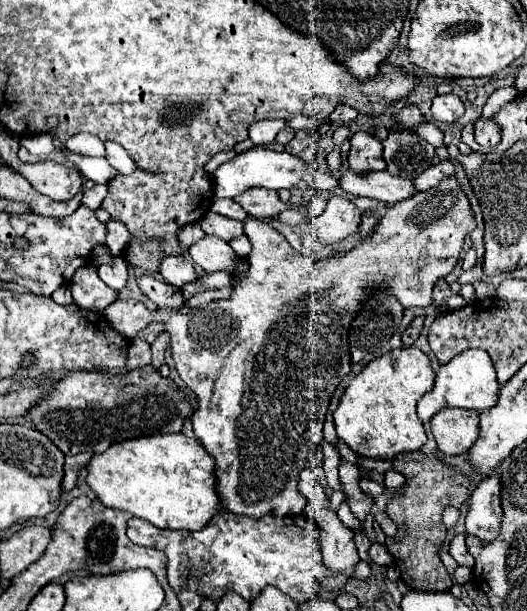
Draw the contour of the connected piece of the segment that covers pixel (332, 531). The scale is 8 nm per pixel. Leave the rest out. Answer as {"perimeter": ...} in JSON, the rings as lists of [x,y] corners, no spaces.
{"perimeter":[[[306,466],[306,468],[302,470],[302,474],[300,474],[300,492],[306,496],[306,500],[308,500],[308,508],[306,508],[306,510],[308,510],[308,514],[312,516],[312,520],[316,522],[316,528],[318,528],[318,532],[320,532],[324,564],[326,564],[330,570],[336,572],[332,578],[328,578],[328,580],[322,582],[322,590],[340,590],[340,588],[348,582],[350,572],[354,570],[354,564],[360,560],[360,558],[358,558],[358,552],[356,552],[356,546],[354,546],[354,534],[338,520],[336,512],[332,512],[332,510],[328,508],[328,496],[326,496],[326,492],[324,492],[324,486],[322,486],[322,482],[318,480],[314,468],[310,468],[310,466]]]}

